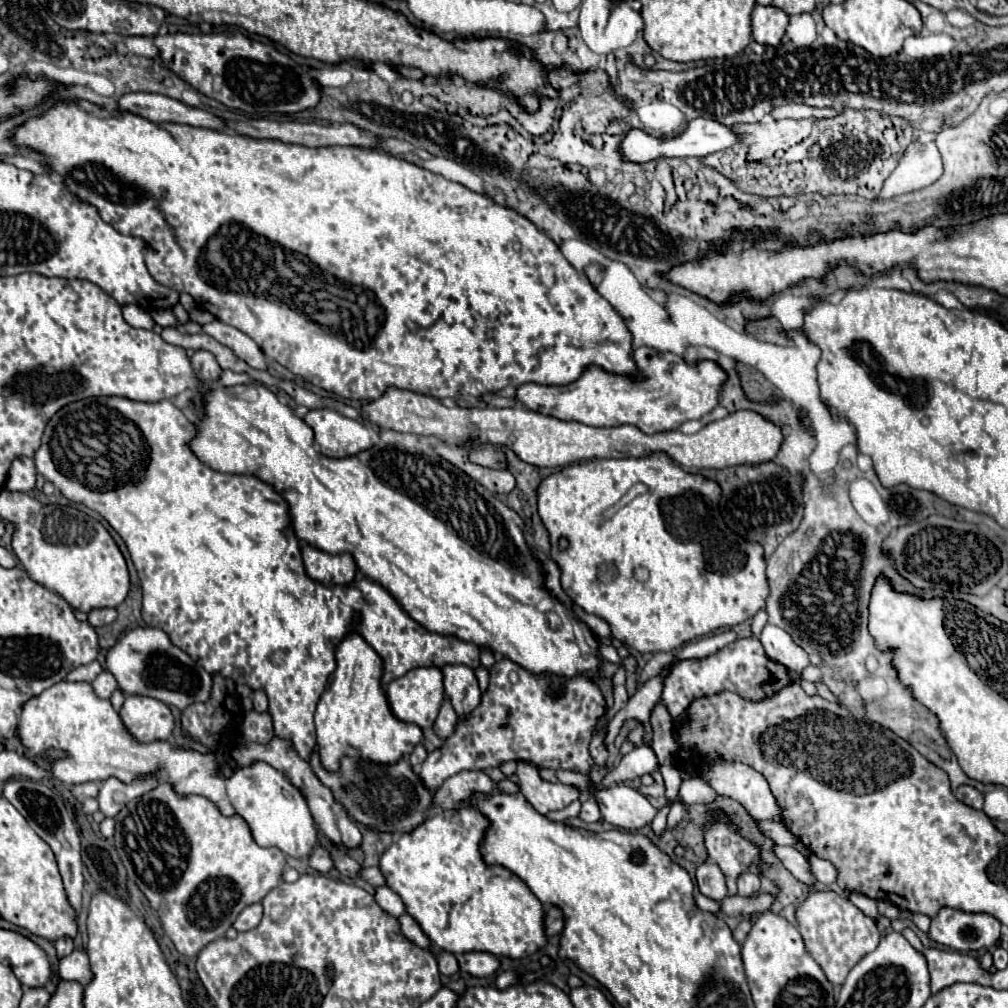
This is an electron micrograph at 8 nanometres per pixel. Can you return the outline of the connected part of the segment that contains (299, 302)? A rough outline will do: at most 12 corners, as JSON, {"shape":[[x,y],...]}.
{"shape":[[17,128],[155,280],[335,396],[631,334],[513,208],[387,152]]}

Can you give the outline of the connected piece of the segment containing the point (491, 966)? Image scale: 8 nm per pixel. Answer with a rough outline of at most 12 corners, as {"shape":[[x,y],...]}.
{"shape":[[489,952],[457,954],[463,972],[493,976],[501,966]]}

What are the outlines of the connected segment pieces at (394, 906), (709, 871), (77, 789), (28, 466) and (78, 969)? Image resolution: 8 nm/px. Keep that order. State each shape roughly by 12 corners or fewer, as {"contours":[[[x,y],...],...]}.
{"contours":[[[375,888],[377,904],[391,916],[405,912],[403,900],[387,888]],[[715,862],[697,868],[701,894],[713,900],[727,898],[725,874]],[[95,782],[71,786],[75,798],[97,796],[99,786]],[[21,456],[11,462],[5,490],[31,492],[35,462]],[[73,950],[59,960],[59,976],[89,984],[89,958]]]}

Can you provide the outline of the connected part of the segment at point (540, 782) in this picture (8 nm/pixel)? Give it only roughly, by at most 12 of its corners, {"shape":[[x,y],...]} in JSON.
{"shape":[[517,762],[523,796],[541,814],[563,810],[579,790],[551,784],[539,768]]}

